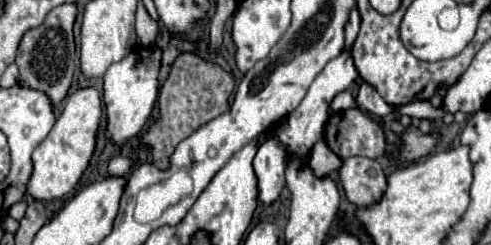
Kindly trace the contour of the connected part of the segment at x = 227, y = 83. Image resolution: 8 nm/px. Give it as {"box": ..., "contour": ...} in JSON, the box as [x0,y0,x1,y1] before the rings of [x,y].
{"box":[143,53,235,171],"contour":[[[183,53],[171,65],[169,77],[159,93],[159,121],[151,125],[151,129],[143,135],[145,143],[153,147],[153,163],[157,169],[167,171],[171,153],[179,141],[187,139],[195,129],[201,129],[221,113],[231,109],[229,97],[235,91],[235,79],[231,73],[221,69],[217,63],[207,57],[197,57],[193,53]]]}

